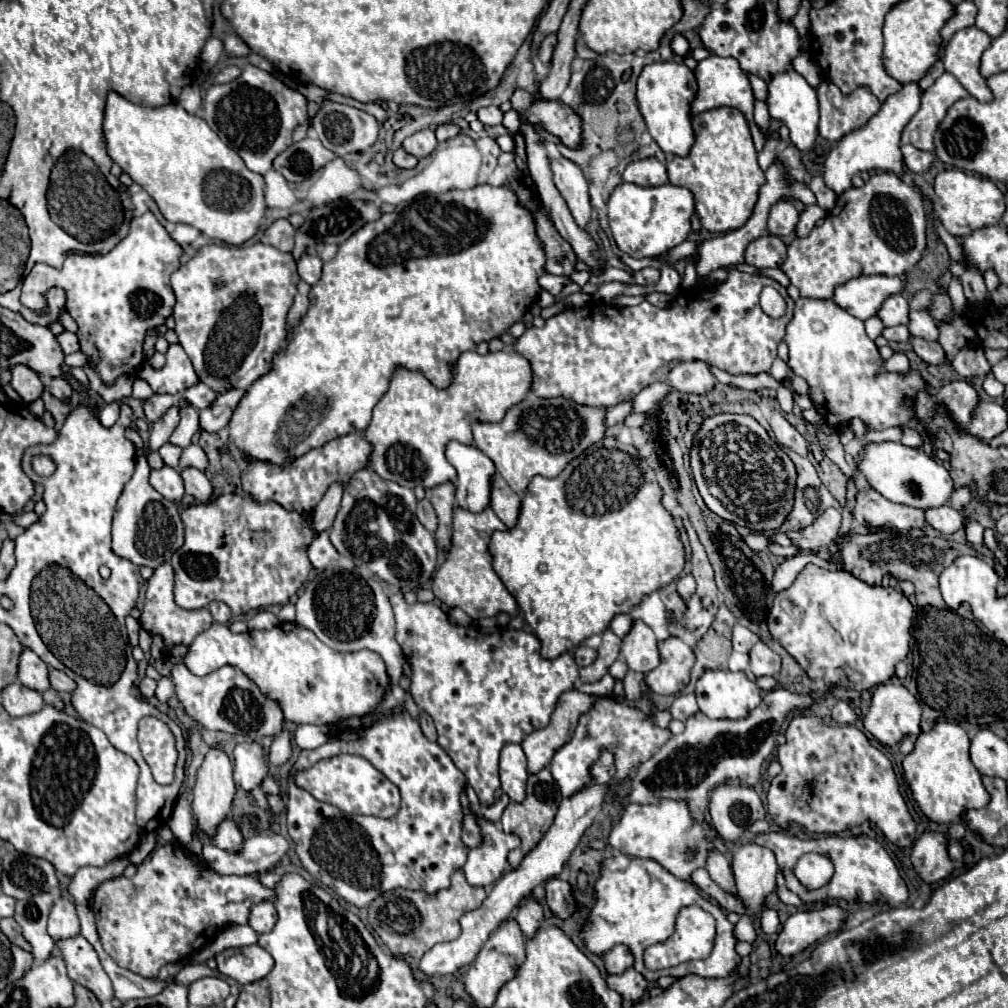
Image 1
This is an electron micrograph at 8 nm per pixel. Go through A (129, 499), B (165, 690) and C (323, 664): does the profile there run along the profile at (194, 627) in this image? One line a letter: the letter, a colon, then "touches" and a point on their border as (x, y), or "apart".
A: touches (162, 563)
B: apart
C: touches (199, 633)

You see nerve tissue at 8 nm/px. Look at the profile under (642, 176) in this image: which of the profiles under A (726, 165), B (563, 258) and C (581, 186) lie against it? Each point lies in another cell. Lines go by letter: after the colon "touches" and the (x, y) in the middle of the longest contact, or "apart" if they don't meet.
A: touches (667, 175)
B: apart
C: apart

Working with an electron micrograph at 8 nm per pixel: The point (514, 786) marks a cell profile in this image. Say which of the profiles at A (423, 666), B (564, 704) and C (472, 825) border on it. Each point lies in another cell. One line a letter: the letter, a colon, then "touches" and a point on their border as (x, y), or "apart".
A: touches (498, 760)
B: touches (526, 758)
C: apart

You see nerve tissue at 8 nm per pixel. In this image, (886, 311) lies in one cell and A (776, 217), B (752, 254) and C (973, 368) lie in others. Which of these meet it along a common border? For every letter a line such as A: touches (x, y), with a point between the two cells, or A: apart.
A: apart
B: apart
C: apart

